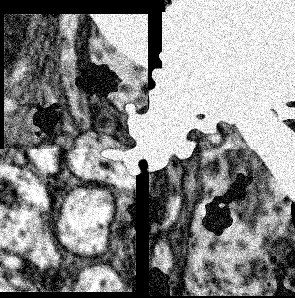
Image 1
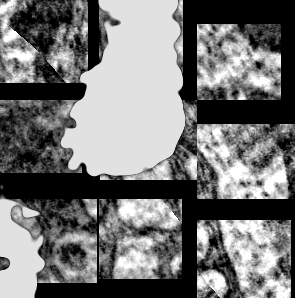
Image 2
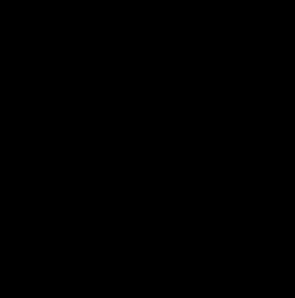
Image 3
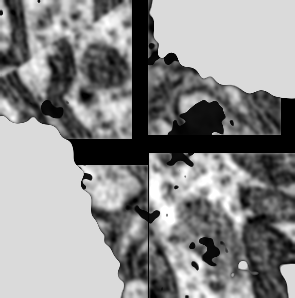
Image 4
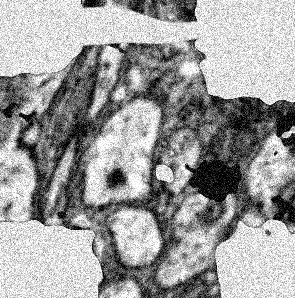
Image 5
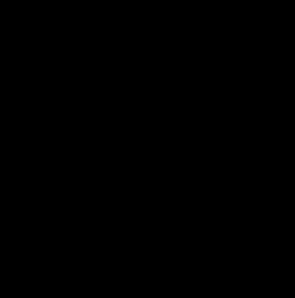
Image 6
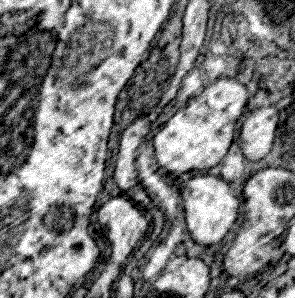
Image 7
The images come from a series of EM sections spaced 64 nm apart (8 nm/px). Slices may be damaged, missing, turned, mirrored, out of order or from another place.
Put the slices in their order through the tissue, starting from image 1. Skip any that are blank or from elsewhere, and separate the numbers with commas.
1, 5, 2, 7, 4

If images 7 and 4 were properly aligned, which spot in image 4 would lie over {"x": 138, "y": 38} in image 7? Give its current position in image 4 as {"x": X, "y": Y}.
{"x": 159, "y": 224}

